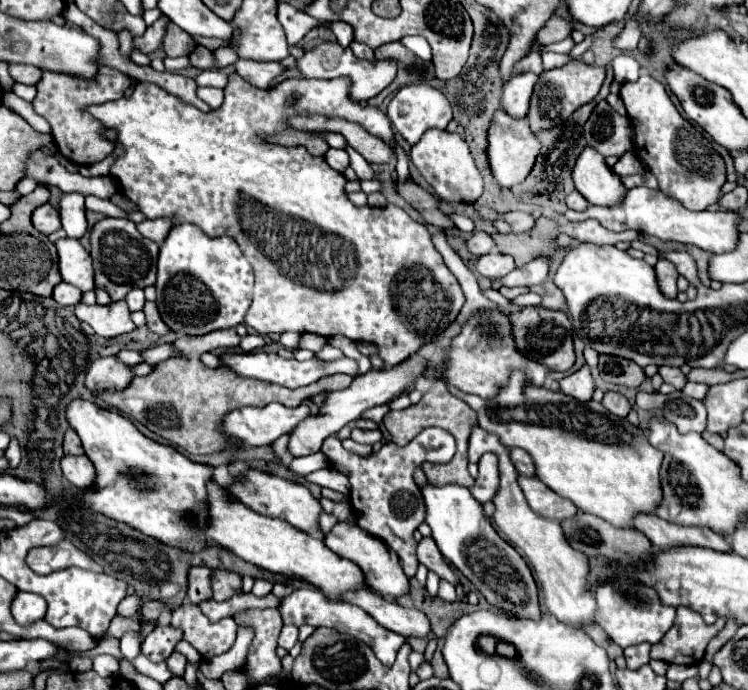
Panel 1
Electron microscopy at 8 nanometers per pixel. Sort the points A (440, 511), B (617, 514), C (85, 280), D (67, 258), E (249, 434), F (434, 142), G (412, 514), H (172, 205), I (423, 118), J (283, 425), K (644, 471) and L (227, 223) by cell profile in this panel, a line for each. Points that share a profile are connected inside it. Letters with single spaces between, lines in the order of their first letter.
A
B K
C D
E J
F
G
H L
I

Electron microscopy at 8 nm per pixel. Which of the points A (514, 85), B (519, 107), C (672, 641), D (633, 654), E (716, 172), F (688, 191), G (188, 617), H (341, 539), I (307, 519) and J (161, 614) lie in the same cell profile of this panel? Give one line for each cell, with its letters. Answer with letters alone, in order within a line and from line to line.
A B
C
D
E F
G
H
I
J

